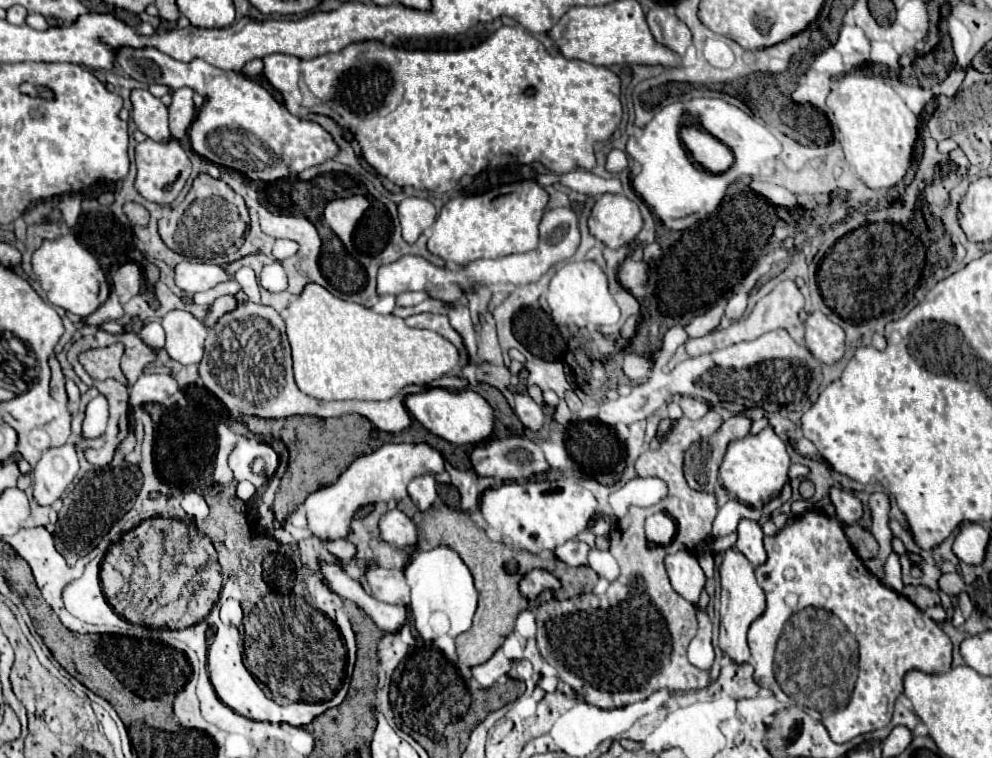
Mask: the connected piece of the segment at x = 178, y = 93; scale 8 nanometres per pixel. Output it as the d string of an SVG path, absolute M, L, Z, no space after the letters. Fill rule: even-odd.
M182 87L172 93L172 105L168 107L170 111L170 133L176 139L186 137L188 127L194 119L194 101L192 101L192 89Z

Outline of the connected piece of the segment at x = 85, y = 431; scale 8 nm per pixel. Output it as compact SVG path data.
M104 395L92 399L86 409L86 419L82 425L82 437L92 439L102 435L108 421L108 401Z

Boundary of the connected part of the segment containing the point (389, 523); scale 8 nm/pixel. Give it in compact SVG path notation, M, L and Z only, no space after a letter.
M400 509L386 511L378 527L380 527L380 539L386 543L392 543L396 547L404 547L404 545L416 547L418 545L414 525Z

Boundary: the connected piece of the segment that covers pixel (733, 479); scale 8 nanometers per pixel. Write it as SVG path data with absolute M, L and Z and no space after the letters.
M768 425L760 433L746 435L728 445L724 461L720 465L720 479L730 493L738 495L738 499L752 503L754 507L760 507L760 499L762 499L762 503L766 503L782 491L784 483L788 481L790 465L791 460L786 453L784 441Z

